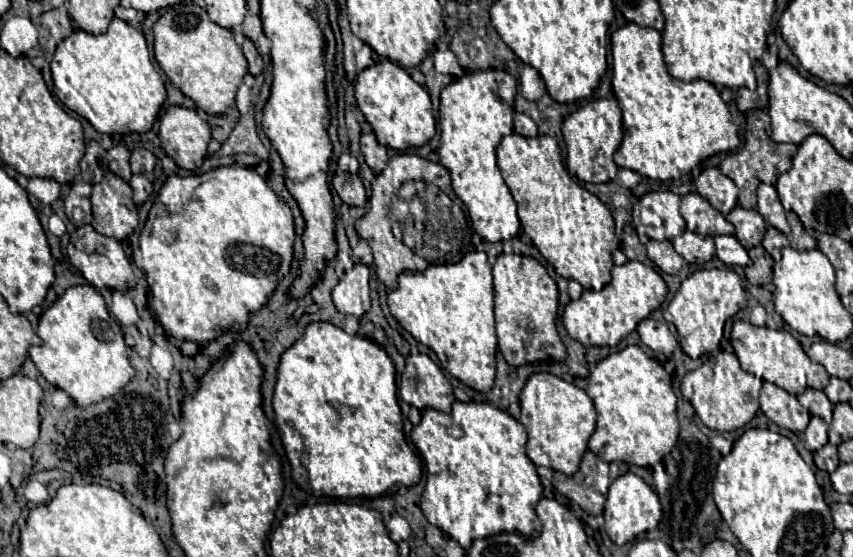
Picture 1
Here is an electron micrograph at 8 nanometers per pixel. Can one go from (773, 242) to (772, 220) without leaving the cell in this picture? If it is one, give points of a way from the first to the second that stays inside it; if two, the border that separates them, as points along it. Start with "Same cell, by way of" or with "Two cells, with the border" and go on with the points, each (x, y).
Two cells, with the border (767, 226), (773, 226), (774, 228), (780, 230), (780, 232), (783, 232), (789, 240), (789, 247)

